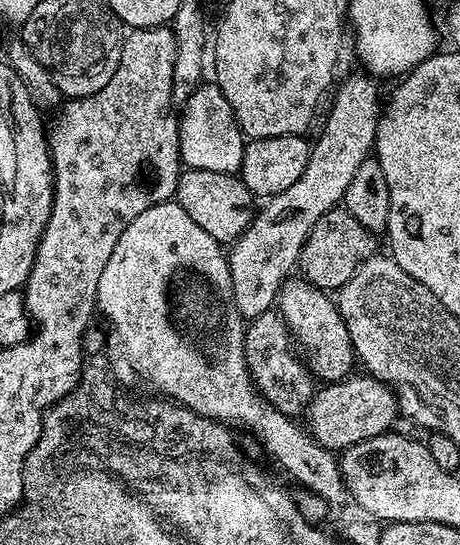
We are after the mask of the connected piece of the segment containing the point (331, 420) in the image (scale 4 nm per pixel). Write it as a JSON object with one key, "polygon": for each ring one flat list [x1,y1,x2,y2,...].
{"polygon":[[351,375,323,384,306,408,305,428,328,450,345,451,356,443,364,443,364,439,389,433,395,428,394,420,399,420,398,397,393,389,375,377,361,376]]}

